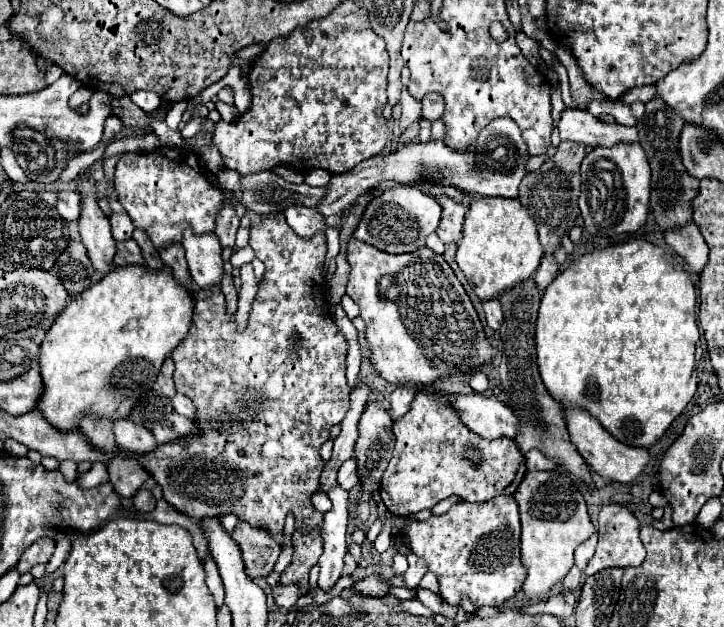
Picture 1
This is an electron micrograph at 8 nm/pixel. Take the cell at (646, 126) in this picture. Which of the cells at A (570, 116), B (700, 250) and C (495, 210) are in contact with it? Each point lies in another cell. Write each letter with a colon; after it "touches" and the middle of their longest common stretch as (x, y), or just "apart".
A: touches (637, 133)
B: touches (678, 226)
C: apart

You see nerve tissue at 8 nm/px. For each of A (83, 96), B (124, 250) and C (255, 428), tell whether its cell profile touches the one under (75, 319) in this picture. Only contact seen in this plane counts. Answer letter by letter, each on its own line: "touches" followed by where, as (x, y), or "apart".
A: apart
B: touches (129, 264)
C: touches (191, 325)

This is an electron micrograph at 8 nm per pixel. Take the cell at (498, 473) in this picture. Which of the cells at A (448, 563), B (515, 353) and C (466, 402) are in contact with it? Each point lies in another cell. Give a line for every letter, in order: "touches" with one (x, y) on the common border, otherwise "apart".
A: touches (483, 501)
B: touches (518, 447)
C: touches (471, 429)

